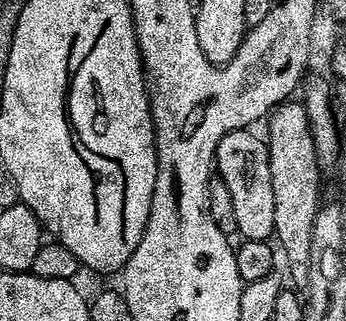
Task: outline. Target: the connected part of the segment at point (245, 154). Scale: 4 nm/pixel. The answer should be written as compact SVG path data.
M251 129L226 132L222 140L218 140L215 169L218 176L226 184L230 192L230 200L234 203L234 220L239 237L244 240L267 242L275 235L274 228L274 184L270 180L270 156L268 143Z

